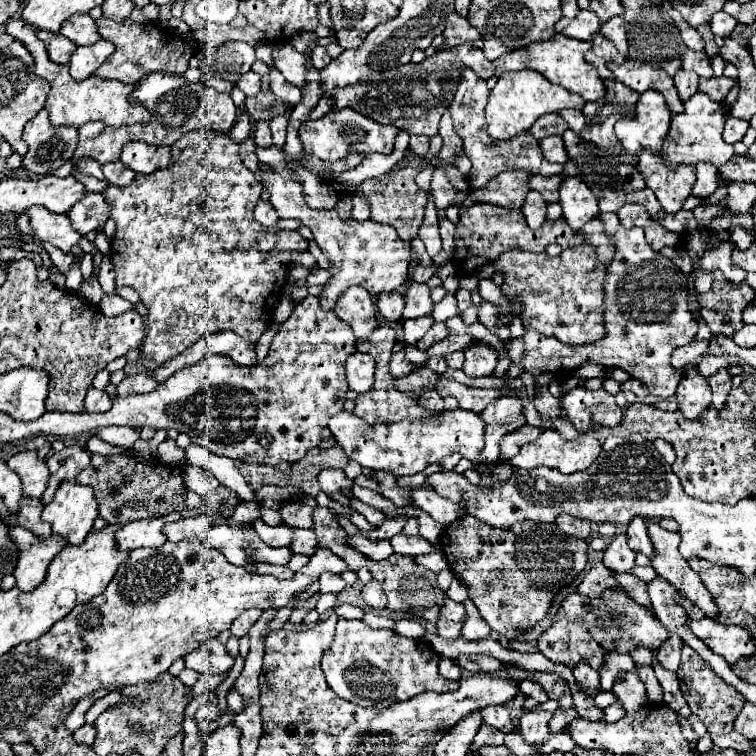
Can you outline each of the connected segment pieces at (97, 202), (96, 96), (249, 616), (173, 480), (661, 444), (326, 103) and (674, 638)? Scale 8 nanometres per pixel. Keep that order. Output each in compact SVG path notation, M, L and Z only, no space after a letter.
M85 194L77 206L73 206L67 216L73 222L73 228L79 234L87 234L91 230L97 230L103 226L111 216L111 204L103 194Z
M11 18L7 30L15 40L19 40L27 46L27 50L35 58L37 74L51 84L51 92L47 96L45 110L49 112L49 118L51 118L53 126L75 126L75 128L79 128L79 126L83 126L85 122L91 122L91 120L101 120L107 126L129 126L129 124L135 124L135 122L147 124L151 120L151 114L145 106L131 104L127 100L129 94L135 90L133 84L123 84L123 82L117 82L117 80L101 80L97 76L91 76L83 82L77 82L69 76L69 66L67 64L49 62L49 56L45 54L45 46L41 46L41 42L37 40L35 30L27 22L21 22L21 18Z
M247 610L247 612L243 612L243 614L231 624L231 628L229 628L231 636L241 638L243 634L247 634L249 628L259 620L259 616L261 616L261 610Z
M93 454L91 464L77 476L79 484L87 484L93 488L93 496L97 500L99 516L107 524L127 524L141 518L165 516L173 510L183 510L187 504L183 502L185 484L181 478L181 468L169 468L159 460L149 460L147 464L137 462L131 456L99 456Z
M655 440L653 444L655 444L657 452L659 452L659 454L669 462L669 464L673 464L673 462L675 462L675 450L673 450L673 446L671 446L671 444L667 444L665 440Z
M321 98L321 100L319 100L319 104L313 108L313 112L309 114L309 118L307 118L305 122L309 122L309 120L317 120L317 118L321 118L323 114L327 114L327 112L329 112L329 106L331 106L331 104L335 104L331 98L329 98L329 100Z
M669 634L669 642L667 646L663 646L661 652L657 652L657 660L659 664L669 670L669 672L677 672L679 664L681 664L681 648L685 646L685 642L677 636L677 634Z

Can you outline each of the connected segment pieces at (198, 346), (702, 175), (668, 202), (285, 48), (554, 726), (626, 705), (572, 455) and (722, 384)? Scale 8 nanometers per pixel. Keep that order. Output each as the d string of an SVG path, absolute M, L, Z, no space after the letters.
M219 330L219 332L213 332L209 336L199 338L189 350L177 354L175 358L157 366L149 374L155 378L155 382L161 384L169 376L173 376L175 372L197 364L201 358L205 358L209 354L227 356L241 366L253 366L255 364L255 344L253 342L245 342L245 340L237 338L231 330Z
M709 164L697 166L697 182L695 182L695 186L693 186L693 196L697 196L697 198L707 198L707 196L711 196L711 194L717 190L715 174L717 174L717 170L713 170L713 166L709 166Z
M643 150L639 154L637 168L663 206L665 212L675 214L681 210L683 202L691 196L691 186L695 182L695 172L691 166L677 166L675 170L667 168L661 162L661 156Z
M283 42L273 48L273 62L291 84L299 88L307 86L305 74L311 68L311 60L305 52L297 52L289 42Z
M575 708L573 710L557 710L555 714L553 714L553 718L549 720L549 734L555 734L555 732L559 732L565 724L569 724L573 718L577 716L577 712L575 712Z
M633 672L625 674L621 682L613 684L613 694L617 696L617 702L623 706L625 714L631 714L631 712L639 710L643 704L647 704L645 684Z
M543 430L535 442L521 446L519 454L509 460L517 468L549 466L563 474L587 470L601 452L601 444L593 436L565 440L557 430Z
M721 370L721 372L711 376L709 386L711 386L711 392L713 392L713 408L721 410L725 406L729 392L731 392L731 376L727 374L727 370Z

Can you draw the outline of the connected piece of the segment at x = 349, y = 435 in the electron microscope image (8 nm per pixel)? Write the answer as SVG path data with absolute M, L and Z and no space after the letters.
M441 410L419 420L401 422L377 422L367 424L353 412L339 412L329 420L329 430L333 432L337 444L349 454L351 460L359 462L369 470L385 470L395 476L417 474L425 466L441 462L445 456L459 452L471 462L477 462L477 450L481 450L483 422L481 416L471 410Z

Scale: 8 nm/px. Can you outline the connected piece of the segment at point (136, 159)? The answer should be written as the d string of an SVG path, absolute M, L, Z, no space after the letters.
M129 142L123 146L121 162L133 172L155 172L159 168L167 168L171 162L169 146L149 146L145 142Z

